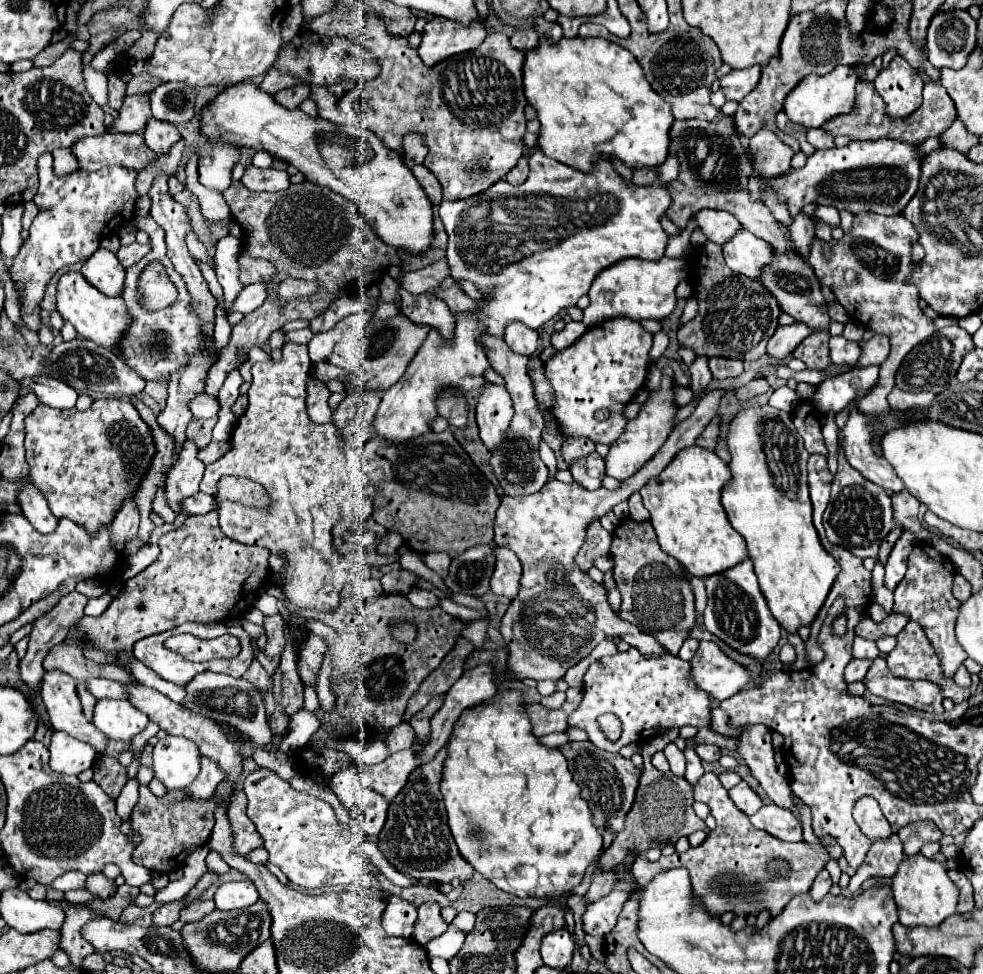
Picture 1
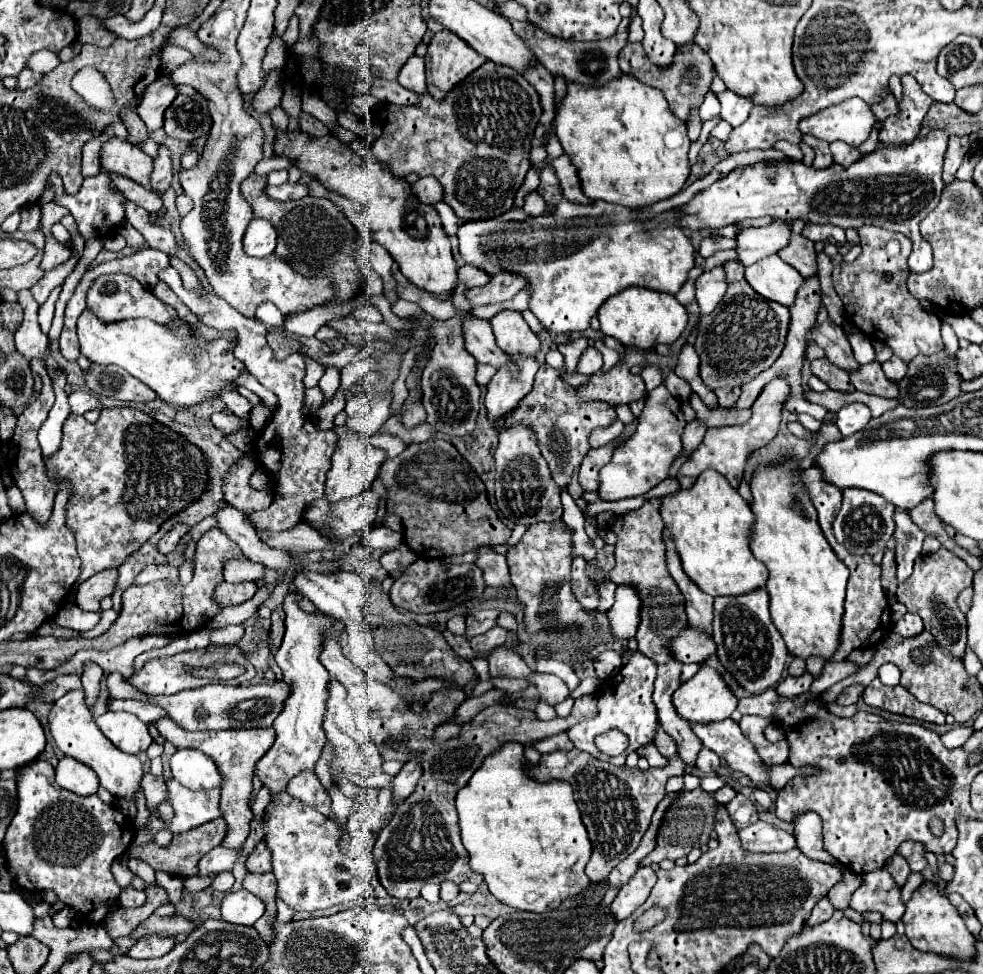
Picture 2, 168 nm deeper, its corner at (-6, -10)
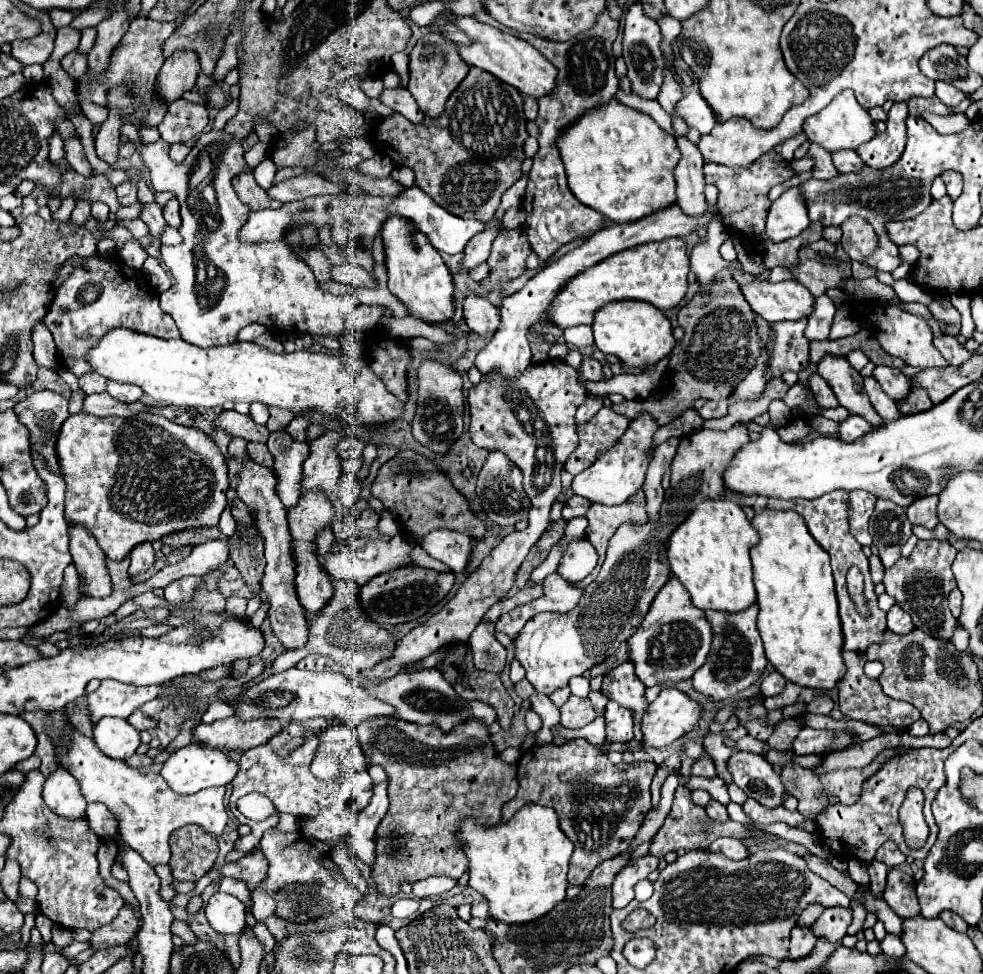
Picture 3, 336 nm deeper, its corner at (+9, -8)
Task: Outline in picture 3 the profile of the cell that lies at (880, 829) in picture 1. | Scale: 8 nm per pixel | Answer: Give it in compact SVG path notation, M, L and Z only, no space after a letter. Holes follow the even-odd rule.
M889 870L883 900L901 918L909 918L913 914L919 914L919 902L917 902L917 894L915 894L915 880L909 874L901 872L901 870Z

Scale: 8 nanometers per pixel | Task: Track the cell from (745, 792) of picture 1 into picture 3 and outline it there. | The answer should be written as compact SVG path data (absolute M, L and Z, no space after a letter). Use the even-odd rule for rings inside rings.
M711 800L711 802L705 806L705 810L707 810L707 814L709 814L713 820L717 820L717 822L727 822L727 820L729 820L727 806L721 804L721 802L717 802L717 800Z

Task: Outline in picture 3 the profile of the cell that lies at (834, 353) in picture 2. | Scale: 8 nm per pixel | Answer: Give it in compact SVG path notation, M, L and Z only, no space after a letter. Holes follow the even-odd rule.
M825 354L817 364L817 372L829 382L839 404L845 406L851 414L861 414L871 426L883 422L875 414L869 398L865 398L865 390L861 390L861 374L845 360L845 356Z

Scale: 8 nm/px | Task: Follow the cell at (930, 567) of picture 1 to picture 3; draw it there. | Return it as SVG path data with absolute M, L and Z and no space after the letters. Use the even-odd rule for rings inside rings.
M919 540L909 558L899 558L893 568L885 570L883 584L887 594L897 600L897 604L913 618L915 628L921 628L925 634L941 640L951 640L957 620L947 608L947 596L957 586L951 564L957 550L949 542L941 540Z

